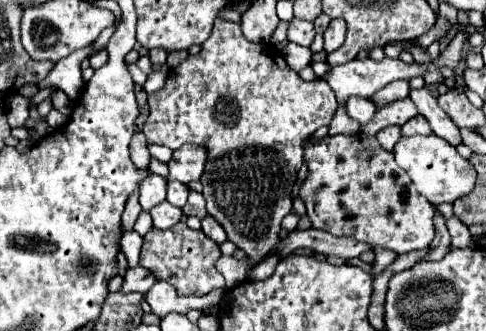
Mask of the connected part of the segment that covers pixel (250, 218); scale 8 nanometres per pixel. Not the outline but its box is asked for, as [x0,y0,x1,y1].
[142,16,336,264]

